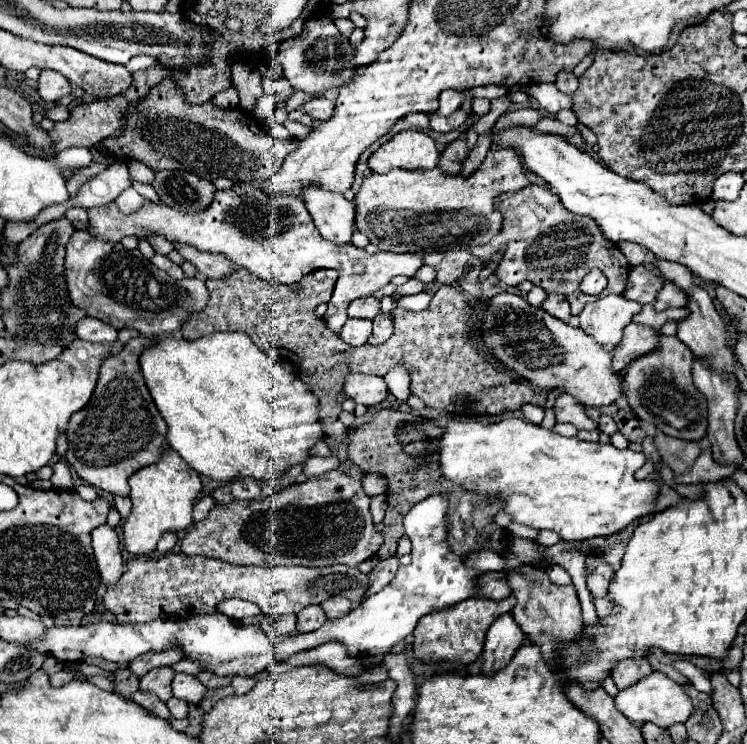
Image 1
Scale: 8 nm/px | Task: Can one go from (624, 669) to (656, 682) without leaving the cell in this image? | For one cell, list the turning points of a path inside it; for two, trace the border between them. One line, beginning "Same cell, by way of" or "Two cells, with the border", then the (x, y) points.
Two cells, with the border (620, 690), (636, 685), (636, 682), (648, 677), (648, 674), (655, 670)

